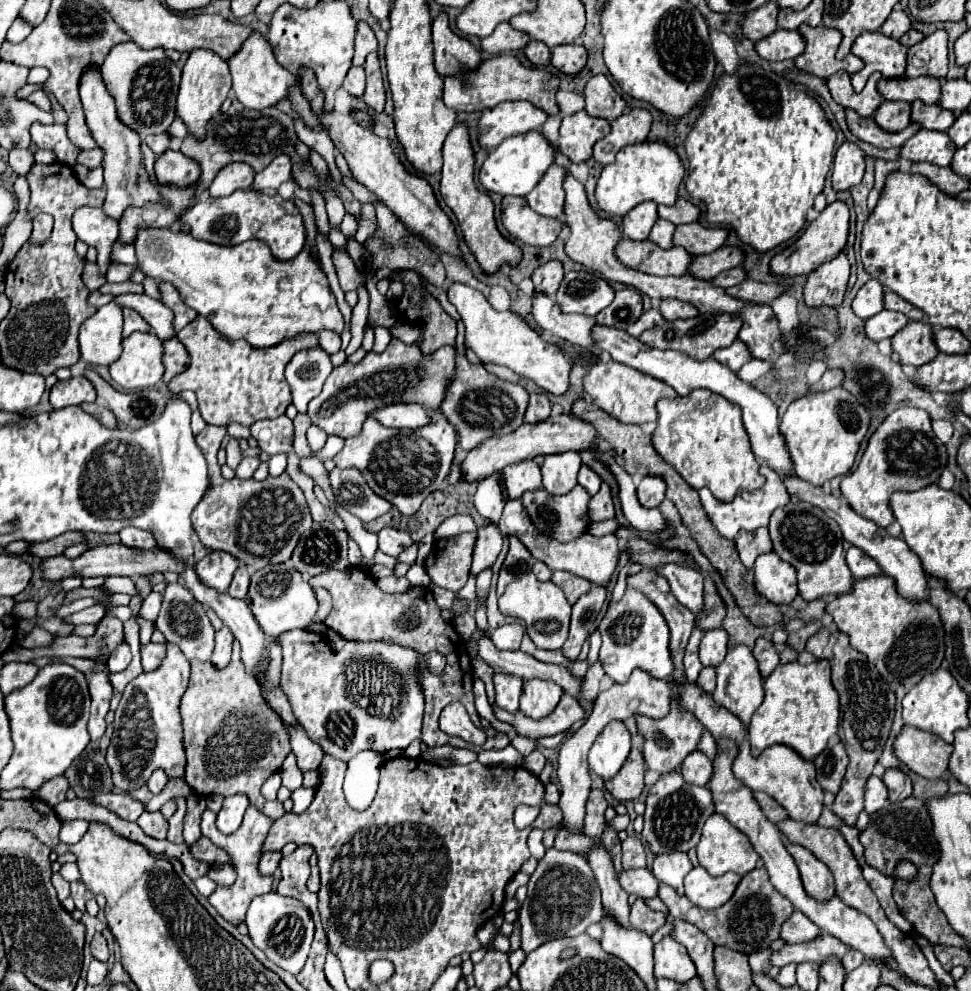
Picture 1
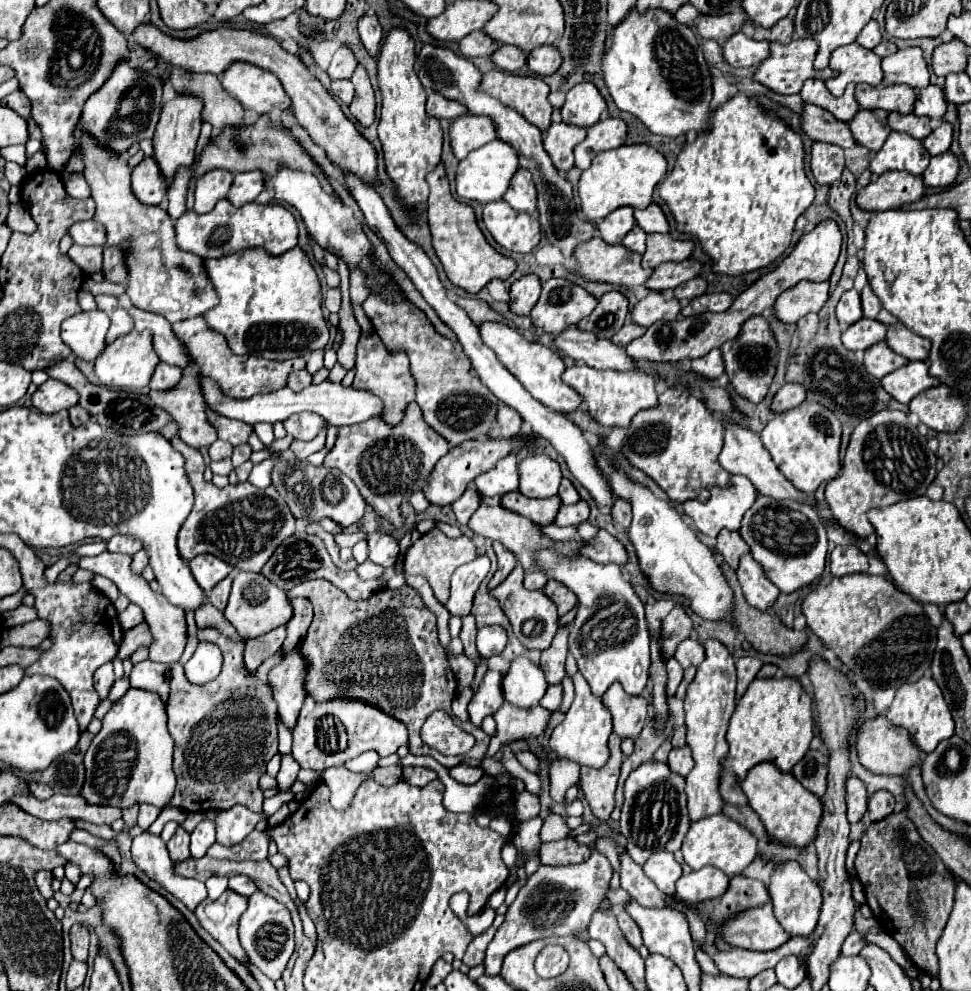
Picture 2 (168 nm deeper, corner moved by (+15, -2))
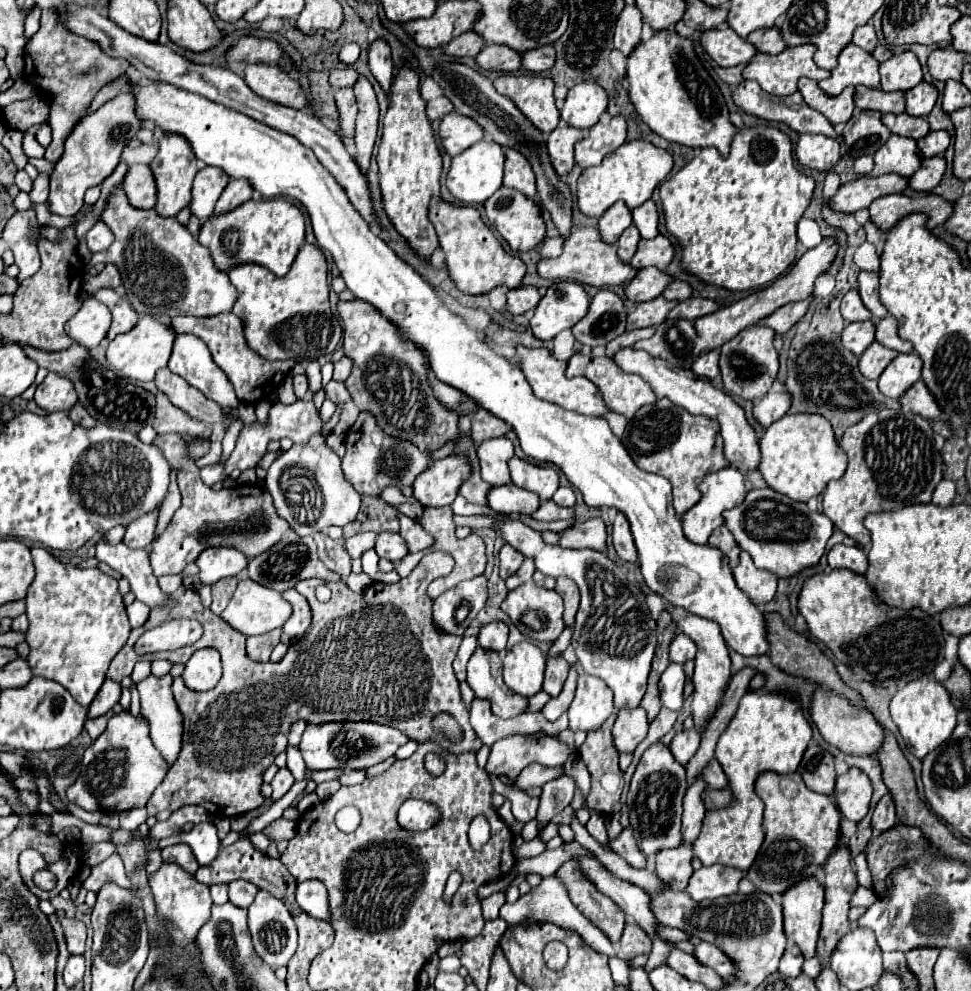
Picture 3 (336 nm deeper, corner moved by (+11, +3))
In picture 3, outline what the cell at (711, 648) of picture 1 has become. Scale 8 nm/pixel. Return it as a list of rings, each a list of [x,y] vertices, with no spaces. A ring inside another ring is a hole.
[[[678,633],[678,637],[674,637],[674,641],[670,643],[670,661],[674,663],[684,665],[688,659],[694,659],[696,653],[698,653],[696,643],[684,633]]]

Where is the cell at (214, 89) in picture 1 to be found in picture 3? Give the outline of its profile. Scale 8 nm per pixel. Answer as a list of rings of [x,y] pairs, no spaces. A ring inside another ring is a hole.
[[[164,133],[158,141],[158,153],[154,161],[150,163],[150,169],[156,179],[158,187],[158,201],[156,201],[156,211],[164,217],[176,217],[176,213],[190,205],[190,189],[192,189],[192,179],[198,171],[196,167],[196,155],[192,153],[192,145],[184,141],[182,135],[178,133]]]

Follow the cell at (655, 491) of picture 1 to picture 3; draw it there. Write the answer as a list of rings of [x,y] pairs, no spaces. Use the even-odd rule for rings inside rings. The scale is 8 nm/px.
[[[618,513],[614,519],[612,539],[614,539],[614,549],[618,551],[620,559],[636,563],[636,545],[634,545],[634,537],[624,513]]]

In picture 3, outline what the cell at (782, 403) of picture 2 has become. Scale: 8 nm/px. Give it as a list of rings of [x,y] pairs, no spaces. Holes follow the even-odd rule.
[[[788,391],[784,393],[766,393],[756,405],[754,405],[754,417],[764,425],[770,427],[776,419],[788,413],[792,405],[792,395]]]

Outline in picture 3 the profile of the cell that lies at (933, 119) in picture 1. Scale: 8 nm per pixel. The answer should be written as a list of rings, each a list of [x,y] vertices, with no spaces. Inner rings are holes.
[[[886,113],[882,115],[882,121],[892,133],[912,137],[912,139],[922,139],[930,131],[930,125],[924,117],[912,117],[908,113],[900,113],[900,115]]]

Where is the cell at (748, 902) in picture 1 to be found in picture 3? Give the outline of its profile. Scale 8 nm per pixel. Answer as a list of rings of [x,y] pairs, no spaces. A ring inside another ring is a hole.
[[[626,827],[626,829],[618,835],[618,839],[610,841],[610,847],[612,847],[612,851],[618,853],[624,861],[628,861],[632,867],[636,867],[636,869],[644,869],[644,867],[646,867],[646,857],[640,853],[640,849],[638,849],[638,845],[636,845],[636,839],[634,839],[630,827]]]

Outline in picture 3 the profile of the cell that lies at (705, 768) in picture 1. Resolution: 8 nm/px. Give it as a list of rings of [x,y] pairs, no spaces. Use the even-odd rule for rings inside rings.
[[[690,729],[690,731],[678,733],[678,735],[672,739],[670,751],[672,751],[674,759],[676,759],[680,765],[686,765],[686,763],[694,757],[698,745],[700,745],[700,733],[696,733],[694,729]]]

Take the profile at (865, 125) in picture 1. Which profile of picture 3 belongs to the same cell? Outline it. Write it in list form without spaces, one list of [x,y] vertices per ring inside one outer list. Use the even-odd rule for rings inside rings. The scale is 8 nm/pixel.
[[[744,81],[736,91],[734,91],[734,101],[738,107],[742,107],[746,113],[752,113],[760,119],[766,119],[766,121],[780,121],[780,123],[786,123],[790,129],[794,129],[796,133],[822,133],[822,135],[828,135],[832,139],[838,139],[840,135],[836,135],[834,131],[834,125],[816,109],[812,109],[810,105],[806,105],[804,97],[796,91],[792,95],[786,95],[786,97],[776,97],[776,95],[770,95],[770,93],[764,93],[760,89],[760,85],[756,81]]]

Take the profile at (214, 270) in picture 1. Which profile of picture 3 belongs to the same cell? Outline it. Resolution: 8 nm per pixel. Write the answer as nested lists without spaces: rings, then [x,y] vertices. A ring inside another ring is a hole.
[[[304,243],[284,277],[276,277],[262,265],[256,263],[242,263],[228,269],[230,283],[238,289],[238,299],[232,307],[232,313],[242,319],[244,323],[244,337],[252,351],[262,355],[264,359],[294,359],[294,361],[312,361],[318,357],[330,357],[342,337],[342,325],[332,315],[328,303],[328,281],[326,281],[326,257],[316,245]]]

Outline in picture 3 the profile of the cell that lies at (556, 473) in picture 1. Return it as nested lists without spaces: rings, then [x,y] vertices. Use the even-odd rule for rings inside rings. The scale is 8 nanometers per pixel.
[[[512,457],[512,461],[508,465],[510,465],[512,483],[518,485],[520,489],[536,493],[542,501],[550,499],[560,487],[560,477],[554,467],[534,465],[520,457]]]

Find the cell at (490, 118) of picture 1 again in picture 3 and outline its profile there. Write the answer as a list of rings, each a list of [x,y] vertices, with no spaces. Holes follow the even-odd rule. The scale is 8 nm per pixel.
[[[448,113],[440,123],[440,137],[450,157],[460,155],[470,145],[482,139],[484,131],[470,117],[462,117],[460,113]]]

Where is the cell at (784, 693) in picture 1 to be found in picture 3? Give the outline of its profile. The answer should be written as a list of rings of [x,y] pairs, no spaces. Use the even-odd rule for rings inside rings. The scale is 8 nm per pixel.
[[[748,691],[742,697],[736,715],[716,745],[716,759],[730,779],[734,803],[726,809],[706,811],[702,831],[692,847],[702,865],[720,863],[742,871],[750,869],[764,841],[762,803],[754,793],[754,781],[762,771],[794,773],[810,739],[812,727],[796,695],[784,691]]]

